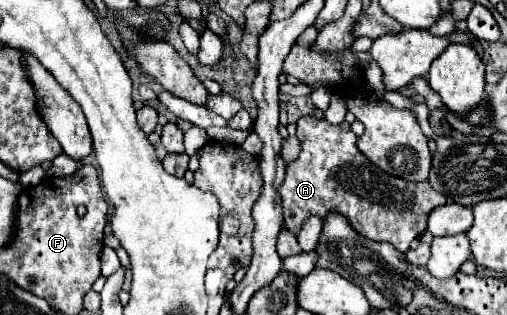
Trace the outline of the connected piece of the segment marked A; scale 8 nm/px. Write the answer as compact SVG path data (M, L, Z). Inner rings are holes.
M301 117L297 121L297 137L301 141L301 155L293 161L287 163L287 171L285 171L285 181L279 187L279 195L281 195L281 205L283 205L283 221L285 227L293 233L297 233L301 229L301 223L309 217L309 215L317 215L317 217L325 217L329 211L335 211L335 203L329 209L329 201L327 201L327 193L335 193L335 167L337 167L337 211L341 215L345 215L349 219L349 223L353 225L355 231L359 231L363 237L373 239L373 241L387 241L391 243L397 251L405 253L409 249L409 243L415 237L421 237L425 227L427 227L427 215L431 209L439 207L445 203L445 195L435 191L429 183L407 183L399 177L387 175L385 171L381 171L379 167L375 167L357 147L355 141L357 137L353 135L353 131L349 129L349 123L341 123L341 125L331 125L325 119L317 119L317 117ZM321 163L337 163L333 165L333 179L327 179L327 165L323 169Z

